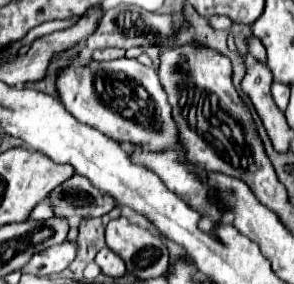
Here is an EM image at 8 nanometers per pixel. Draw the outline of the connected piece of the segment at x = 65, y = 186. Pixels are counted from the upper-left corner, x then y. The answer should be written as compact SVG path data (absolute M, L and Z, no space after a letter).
M74 175L62 183L62 189L56 189L50 195L50 203L58 217L102 217L116 207L116 199L112 195L98 191L82 175Z

